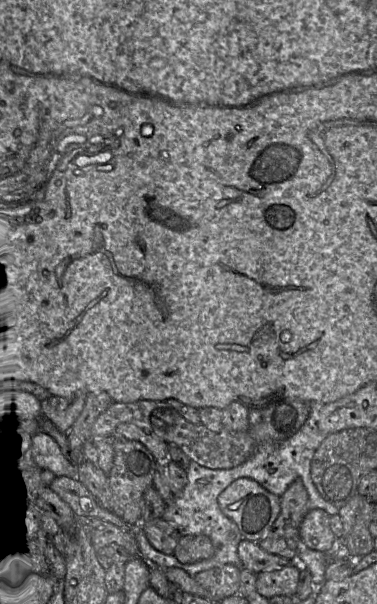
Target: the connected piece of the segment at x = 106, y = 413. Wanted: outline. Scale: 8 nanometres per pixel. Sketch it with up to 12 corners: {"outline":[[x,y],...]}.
{"outline":[[280,400],[248,430],[213,431],[164,401],[111,403],[90,439],[131,423],[212,469],[294,436],[311,403]]}

